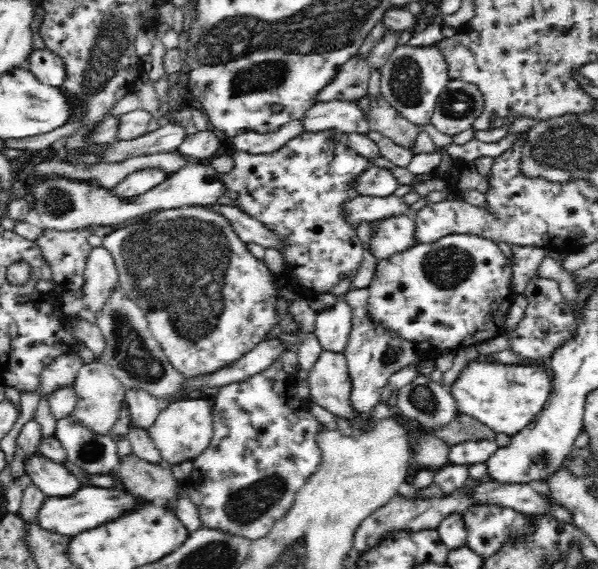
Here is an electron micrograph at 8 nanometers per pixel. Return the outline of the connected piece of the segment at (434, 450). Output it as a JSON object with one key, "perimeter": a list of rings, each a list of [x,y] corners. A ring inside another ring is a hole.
{"perimeter":[[[430,431],[417,435],[413,448],[415,448],[413,449],[415,463],[423,465],[424,469],[436,471],[450,465],[451,446],[447,446],[445,441],[432,436]]]}

